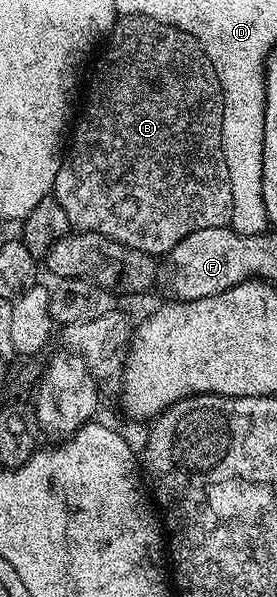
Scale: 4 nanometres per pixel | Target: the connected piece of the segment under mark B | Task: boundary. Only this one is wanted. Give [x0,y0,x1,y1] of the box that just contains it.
[53,16,233,258]

